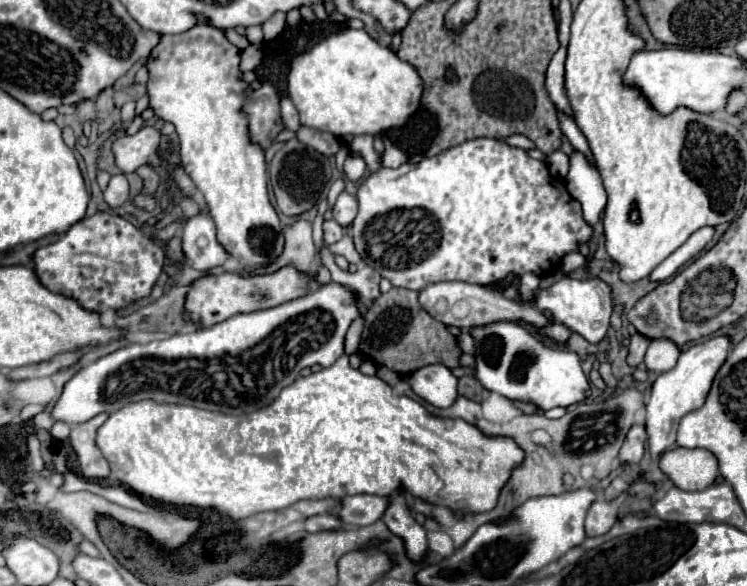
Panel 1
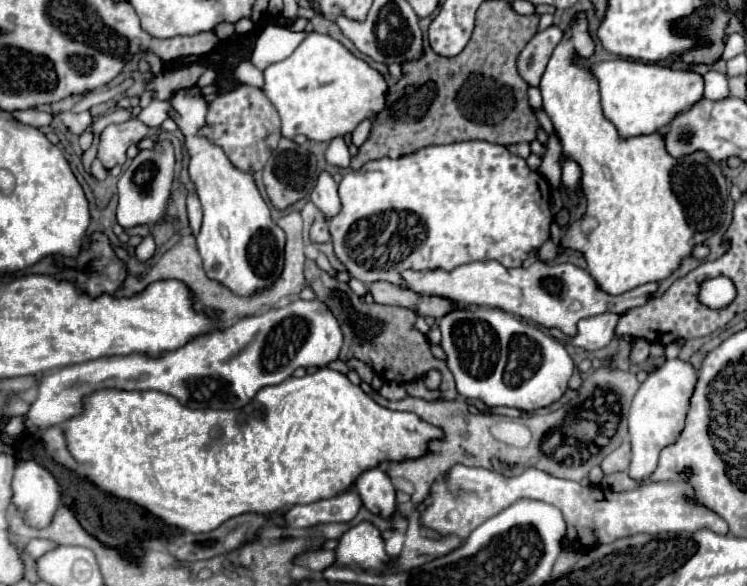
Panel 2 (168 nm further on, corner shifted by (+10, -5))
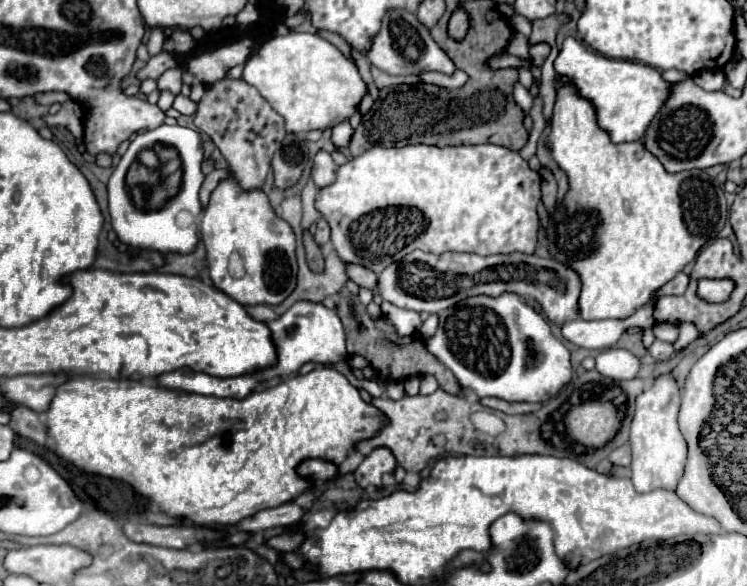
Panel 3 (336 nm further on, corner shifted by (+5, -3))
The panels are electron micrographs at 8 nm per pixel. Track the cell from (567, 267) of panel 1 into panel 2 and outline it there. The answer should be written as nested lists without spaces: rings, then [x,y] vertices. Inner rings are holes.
[[[549,238],[539,249],[539,258],[542,261],[551,261],[556,258],[558,252],[558,246],[556,246],[552,239]]]

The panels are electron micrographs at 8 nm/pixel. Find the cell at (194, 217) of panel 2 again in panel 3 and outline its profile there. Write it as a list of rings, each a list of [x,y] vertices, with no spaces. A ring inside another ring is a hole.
[[[215,169],[215,171],[211,171],[211,173],[205,177],[205,183],[201,185],[201,191],[199,191],[199,199],[201,199],[201,207],[203,207],[203,209],[207,207],[207,203],[209,203],[209,195],[211,195],[211,191],[215,189],[215,185],[217,185],[223,177],[227,177],[227,175],[229,175],[227,171]]]

